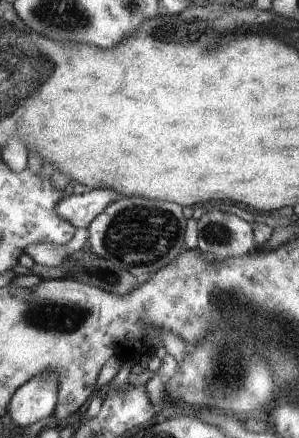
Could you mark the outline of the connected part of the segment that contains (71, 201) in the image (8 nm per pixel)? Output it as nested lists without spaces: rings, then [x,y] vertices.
[[[108,188],[89,189],[83,194],[68,193],[58,203],[56,210],[62,219],[73,224],[75,228],[87,228],[100,211],[104,211],[109,203],[120,197],[122,196],[117,191]]]

